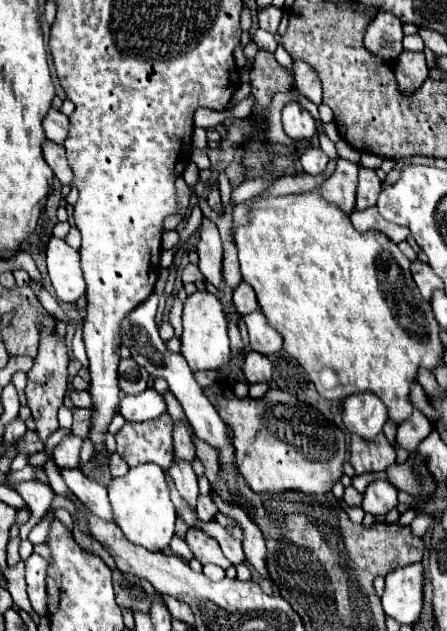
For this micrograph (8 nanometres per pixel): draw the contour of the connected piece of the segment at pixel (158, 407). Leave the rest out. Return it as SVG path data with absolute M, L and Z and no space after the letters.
M145 389L139 395L125 395L119 403L119 415L125 421L149 421L165 413L165 401L155 389Z

